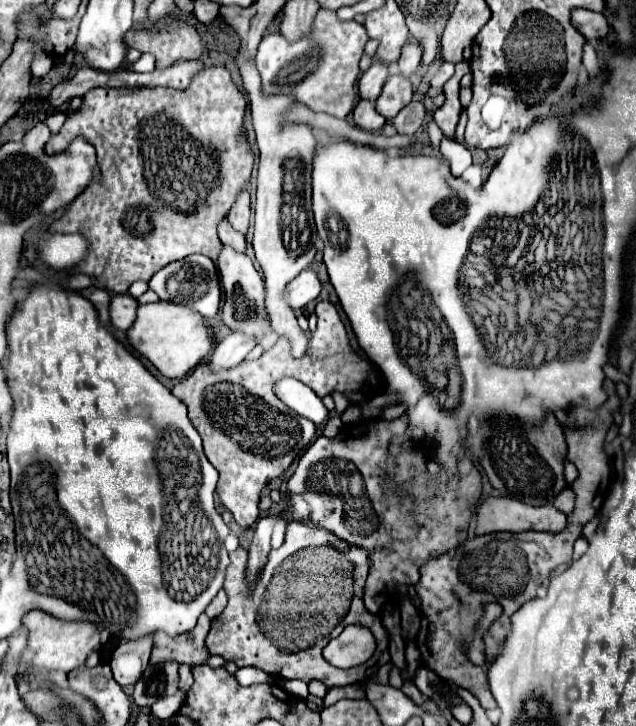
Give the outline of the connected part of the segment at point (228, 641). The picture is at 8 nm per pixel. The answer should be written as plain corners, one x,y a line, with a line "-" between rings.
237,548
235,552
229,554
229,566
227,566
227,576
225,576
225,584
223,590
229,596
229,604
227,608
211,622
211,630
209,636
205,640
205,648
209,650
211,656
223,656
225,660
235,662
239,668
243,666
265,666
265,634
261,632
259,624
257,624
257,610
263,602
263,594
275,574
275,566
267,564
265,570
261,572
261,580
257,582
257,586
253,588
253,592
247,590
245,584
245,564
247,564
247,552
243,548

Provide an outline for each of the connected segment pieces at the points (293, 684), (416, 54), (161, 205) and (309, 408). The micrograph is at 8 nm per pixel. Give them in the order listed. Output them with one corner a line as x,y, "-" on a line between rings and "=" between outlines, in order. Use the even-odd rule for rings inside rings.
287,680
285,682
285,690
290,695
302,700
306,700
309,696
308,684
305,684
303,680
=
411,40
409,44
403,46
403,52
401,52
401,58
397,62
399,66
399,74
401,76
413,76
421,64
421,54
423,54
423,48
419,46
419,42
=
213,66
213,68
207,68
205,72
197,74
191,82
189,88
185,90
173,90
173,88
93,88
89,90
85,96
83,96
83,106
81,110
77,110
75,114
71,114
67,118
67,122
63,124
61,132
55,134
45,150
47,154
57,154
61,150
67,148
67,144
75,138
75,136
83,136
85,140
89,140
95,150
97,150
97,164
99,164
99,170
101,170
101,180
93,180
83,192
81,196
75,198
75,202
71,204
69,212
53,222
49,226
49,232
81,232
87,236
89,240
89,254
87,258
79,264
79,268
75,272
83,272
83,274
89,274
97,280
97,286
99,288
105,288
105,290
111,290
111,292
117,292
117,294
123,294
127,292
127,288
135,282
135,280
143,280
143,282
149,282
151,276
167,266
169,262
175,262
175,260
181,260
181,258
187,258
191,254
203,254
207,258
211,258
213,262
217,262
219,258
219,250
223,248
223,244
219,242
217,238
217,226
219,222
223,222
223,218
229,214
231,206
235,204
235,198
239,196
239,190
245,190
245,186
249,184
249,178
251,178
251,170
253,170
253,150
251,150
251,144
247,140
247,136
243,134
243,120
245,120
245,110
247,110
247,100
245,96
239,92
239,88
233,84
231,80
231,74
225,66
=
283,378
275,384
275,394
297,414
313,420
315,424
325,424
329,420
329,410
321,398
305,384
295,378

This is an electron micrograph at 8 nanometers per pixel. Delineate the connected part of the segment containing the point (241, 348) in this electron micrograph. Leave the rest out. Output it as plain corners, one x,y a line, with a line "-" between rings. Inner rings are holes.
234,332
225,340
221,340
213,354
209,356
211,370
223,370
223,368
235,368
239,362
245,360
246,355
256,345
254,337
246,337
243,333

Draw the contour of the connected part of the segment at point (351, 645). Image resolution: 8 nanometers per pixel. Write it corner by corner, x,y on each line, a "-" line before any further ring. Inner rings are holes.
351,624
323,648
323,658
337,668
353,668
375,652
375,638
367,626

